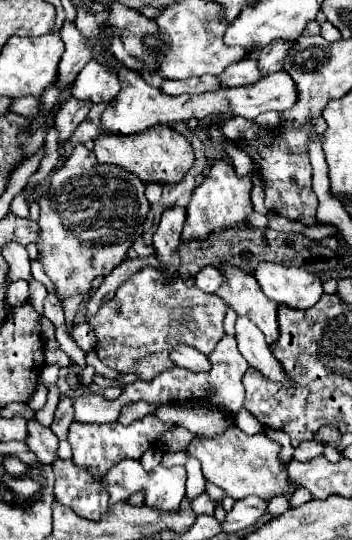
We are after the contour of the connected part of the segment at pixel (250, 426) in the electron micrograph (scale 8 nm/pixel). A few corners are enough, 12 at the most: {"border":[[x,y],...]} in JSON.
{"border":[[242,408],[235,425],[249,435],[260,433],[263,425]]}

